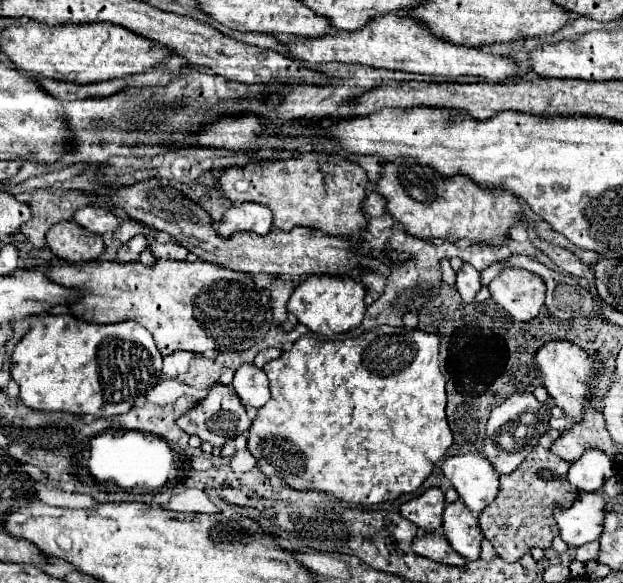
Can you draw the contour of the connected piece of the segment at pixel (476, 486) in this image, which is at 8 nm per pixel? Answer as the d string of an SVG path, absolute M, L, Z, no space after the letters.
M478 454L446 458L442 472L472 512L482 512L498 494L498 474L492 464Z

